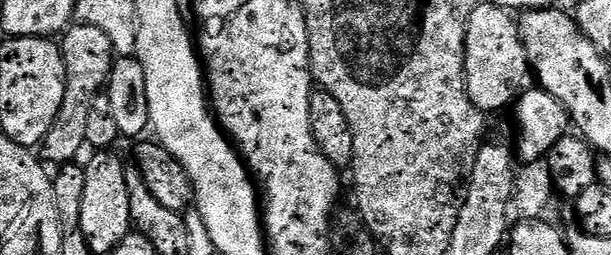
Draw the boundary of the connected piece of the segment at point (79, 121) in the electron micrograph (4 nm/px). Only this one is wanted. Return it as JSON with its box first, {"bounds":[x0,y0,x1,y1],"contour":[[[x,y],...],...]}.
{"bounds":[38,23,114,167],"contour":[[[76,23],[63,34],[62,52],[64,66],[66,67],[66,95],[60,108],[58,119],[54,119],[54,127],[46,135],[43,145],[39,146],[38,153],[49,166],[63,167],[77,160],[76,156],[84,149],[84,140],[88,137],[88,112],[96,101],[96,96],[101,96],[102,90],[107,86],[108,76],[112,73],[114,52],[109,35],[96,26]]]}

